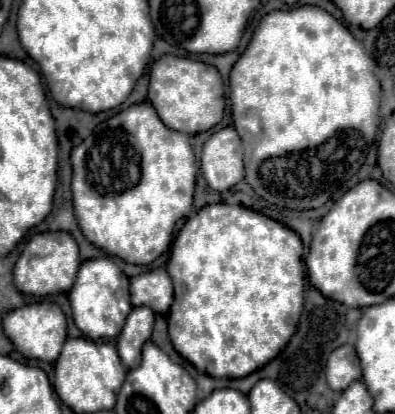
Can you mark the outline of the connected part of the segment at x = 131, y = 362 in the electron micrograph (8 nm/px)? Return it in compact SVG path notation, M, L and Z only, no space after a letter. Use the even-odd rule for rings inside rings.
M134 307L126 317L124 329L116 339L116 349L128 369L138 367L142 345L150 339L154 327L154 311L150 307Z

